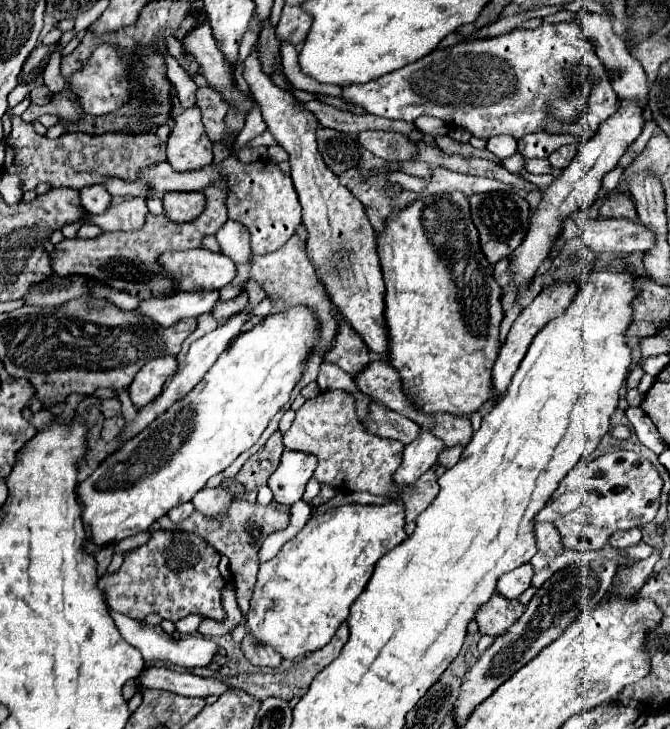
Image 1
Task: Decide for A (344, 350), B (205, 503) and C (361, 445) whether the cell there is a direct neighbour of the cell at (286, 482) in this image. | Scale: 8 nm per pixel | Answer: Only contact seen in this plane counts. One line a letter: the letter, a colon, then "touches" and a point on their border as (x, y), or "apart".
A: apart
B: apart
C: touches (307, 453)

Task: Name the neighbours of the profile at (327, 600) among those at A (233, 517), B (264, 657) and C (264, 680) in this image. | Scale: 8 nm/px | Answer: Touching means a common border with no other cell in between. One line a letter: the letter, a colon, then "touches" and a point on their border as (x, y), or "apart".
A: touches (253, 589)
B: touches (264, 645)
C: touches (325, 645)

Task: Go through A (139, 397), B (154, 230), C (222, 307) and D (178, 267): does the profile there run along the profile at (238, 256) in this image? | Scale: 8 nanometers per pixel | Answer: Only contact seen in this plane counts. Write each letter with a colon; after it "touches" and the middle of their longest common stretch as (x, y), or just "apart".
A: apart
B: touches (220, 226)
C: apart
D: touches (228, 257)

